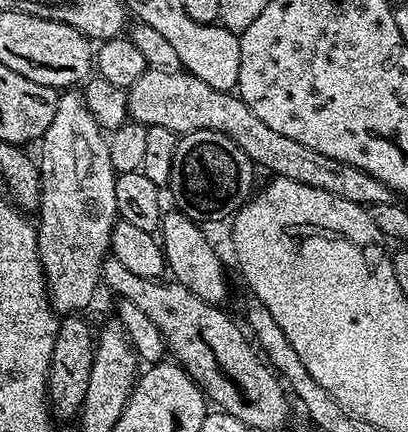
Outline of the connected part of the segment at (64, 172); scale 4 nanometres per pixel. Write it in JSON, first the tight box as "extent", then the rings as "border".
{"extent":[36,91,119,315],"border":[[[66,91],[61,94],[58,98],[58,106],[56,107],[56,115],[52,115],[52,123],[48,123],[48,131],[44,131],[44,135],[40,139],[40,146],[42,145],[42,158],[39,156],[37,158],[36,164],[38,166],[38,175],[42,178],[42,194],[38,200],[38,207],[36,210],[36,228],[38,230],[38,254],[40,255],[40,263],[42,264],[42,270],[46,276],[46,291],[50,294],[50,307],[55,313],[59,315],[78,315],[86,309],[94,301],[94,292],[97,291],[98,285],[100,289],[100,282],[102,281],[102,264],[105,263],[108,254],[110,253],[110,240],[112,239],[112,231],[114,230],[115,221],[119,220],[118,208],[116,207],[116,174],[114,168],[112,167],[112,155],[110,154],[110,142],[108,140],[107,134],[102,128],[96,123],[96,119],[92,119],[92,111],[86,106],[85,96],[81,92],[74,93],[78,91]]]}

